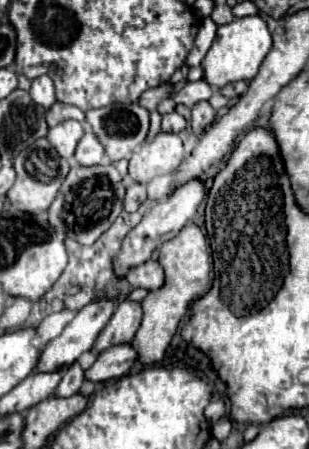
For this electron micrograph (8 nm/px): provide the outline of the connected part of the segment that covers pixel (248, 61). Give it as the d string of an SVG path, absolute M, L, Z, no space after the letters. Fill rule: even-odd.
M260 16L234 18L230 24L218 26L216 40L212 42L208 54L202 60L204 80L216 90L220 90L230 82L252 80L258 74L258 68L270 48L272 48L272 36L266 22Z

